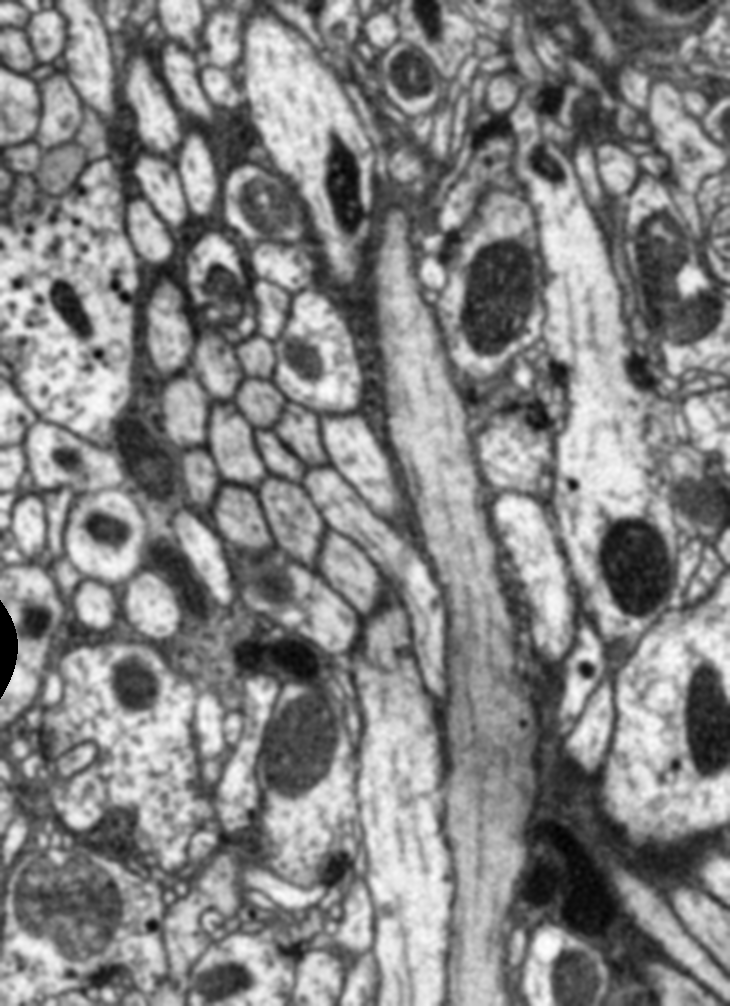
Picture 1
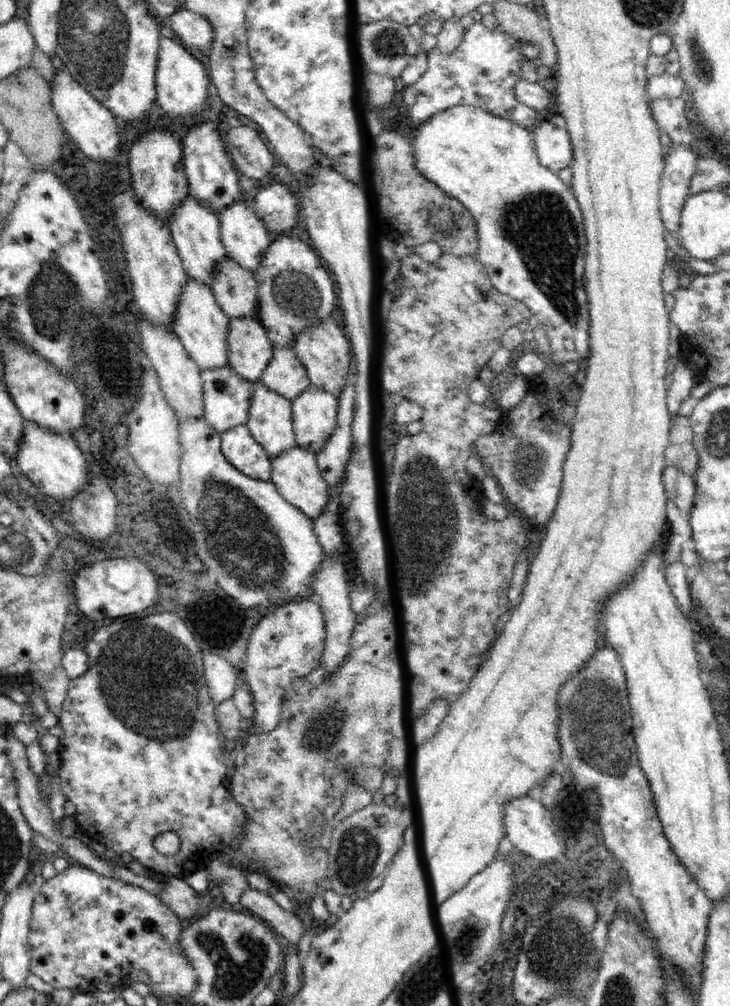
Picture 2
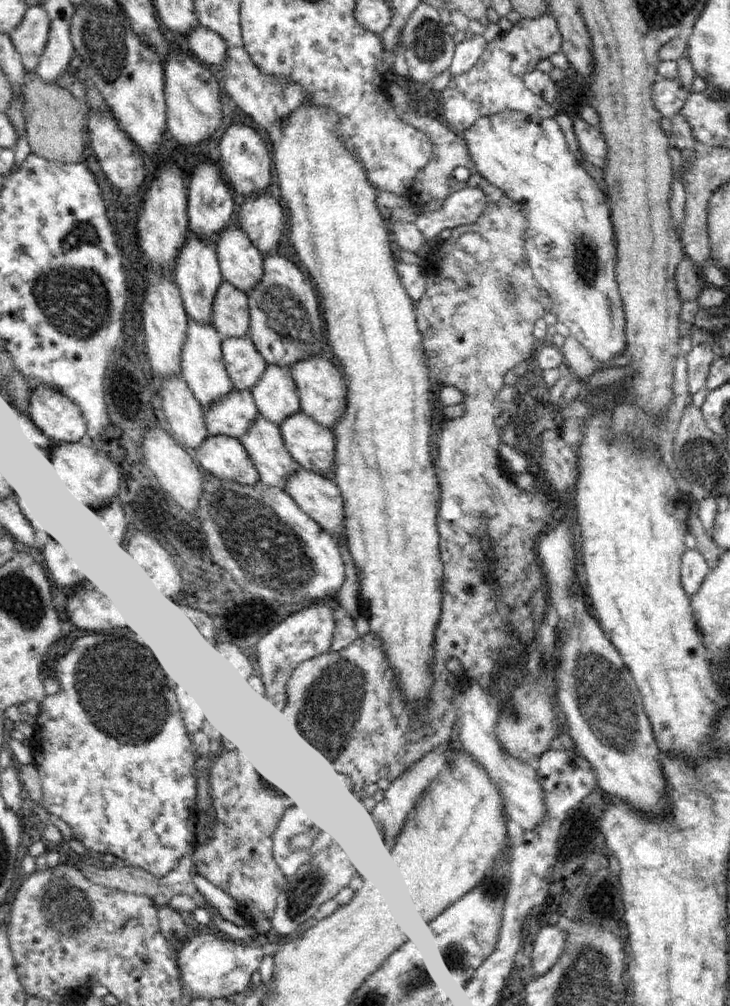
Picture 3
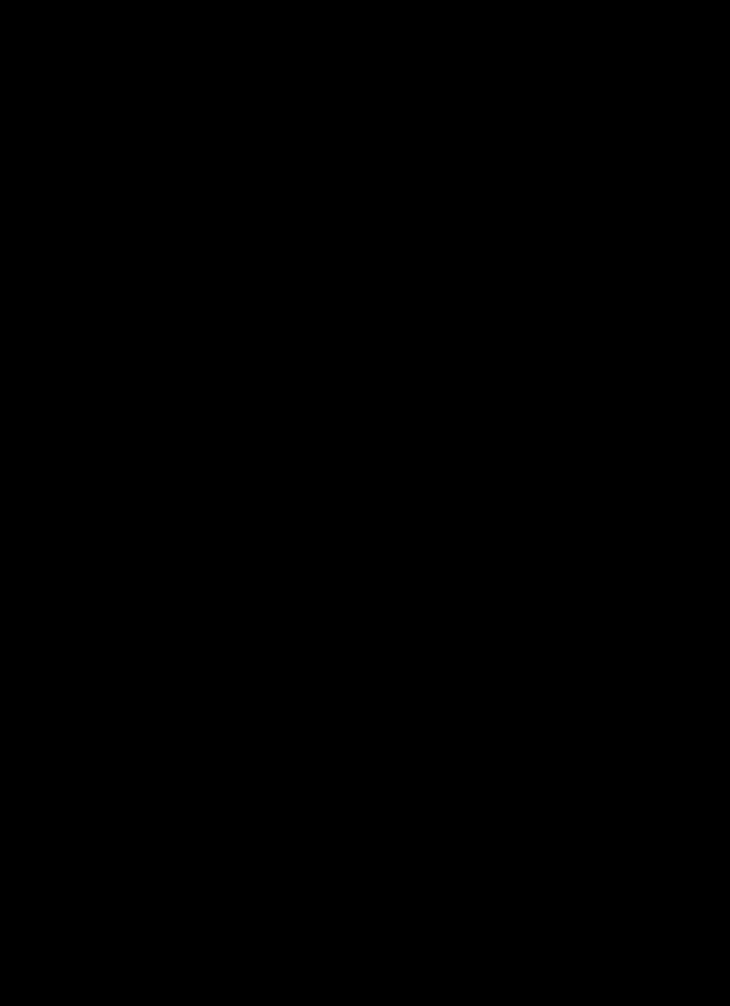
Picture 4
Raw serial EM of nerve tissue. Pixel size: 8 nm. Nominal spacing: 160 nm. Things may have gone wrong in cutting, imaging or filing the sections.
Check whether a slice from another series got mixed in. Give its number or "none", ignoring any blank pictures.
none

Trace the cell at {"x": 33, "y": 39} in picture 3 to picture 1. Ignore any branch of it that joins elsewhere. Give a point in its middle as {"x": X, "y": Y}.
{"x": 47, "y": 32}

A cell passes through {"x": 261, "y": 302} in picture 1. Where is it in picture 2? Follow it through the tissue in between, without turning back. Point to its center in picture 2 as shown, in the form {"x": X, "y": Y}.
{"x": 245, "y": 238}

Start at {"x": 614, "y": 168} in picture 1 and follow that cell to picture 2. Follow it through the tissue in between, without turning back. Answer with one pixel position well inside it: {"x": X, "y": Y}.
{"x": 554, "y": 148}

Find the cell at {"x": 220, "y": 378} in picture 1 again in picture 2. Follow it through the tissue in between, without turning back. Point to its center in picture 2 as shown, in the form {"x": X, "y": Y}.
{"x": 194, "y": 229}

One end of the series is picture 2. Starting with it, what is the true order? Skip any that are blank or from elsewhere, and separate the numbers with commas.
2, 3, 1

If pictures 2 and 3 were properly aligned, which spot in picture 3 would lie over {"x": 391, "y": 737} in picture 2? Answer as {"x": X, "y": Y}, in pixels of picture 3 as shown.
{"x": 391, "y": 724}

